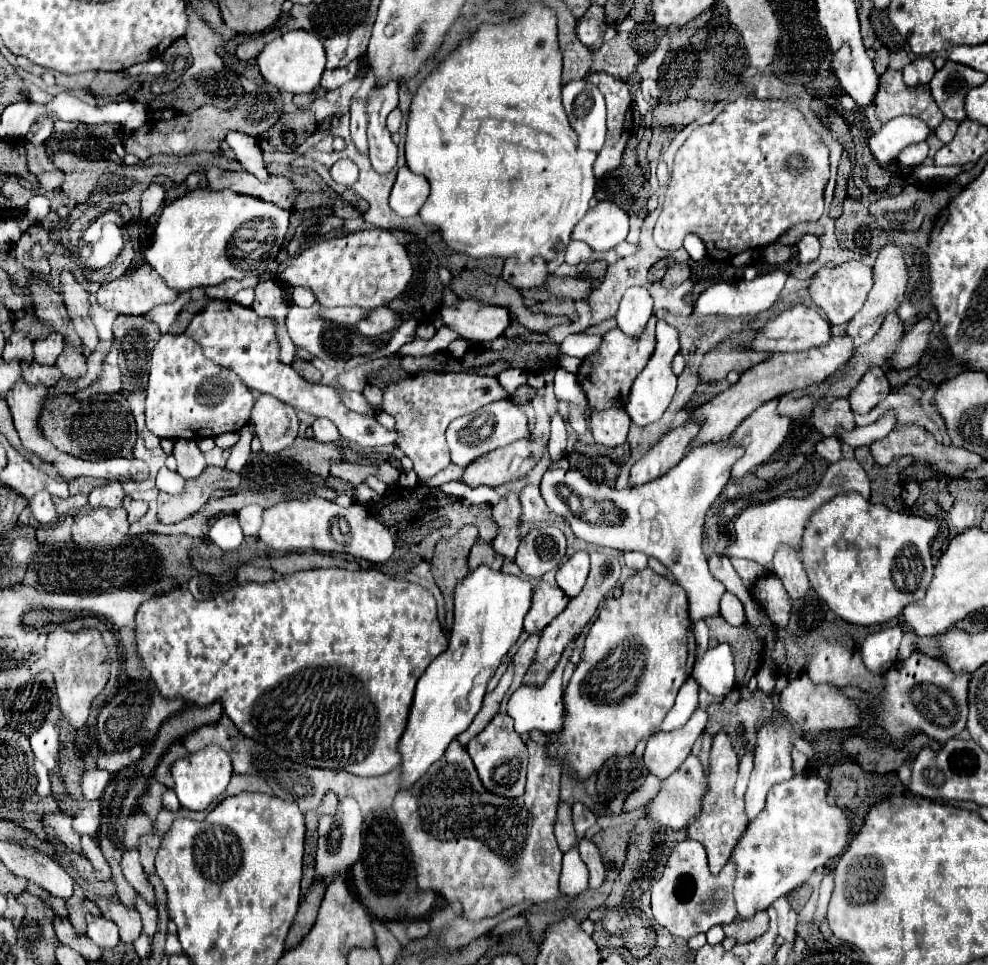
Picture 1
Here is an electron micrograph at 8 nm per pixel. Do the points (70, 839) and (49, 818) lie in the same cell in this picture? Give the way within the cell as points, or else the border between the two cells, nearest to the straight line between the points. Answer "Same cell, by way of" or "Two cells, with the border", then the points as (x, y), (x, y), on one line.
Same cell, by way of (61, 826)

